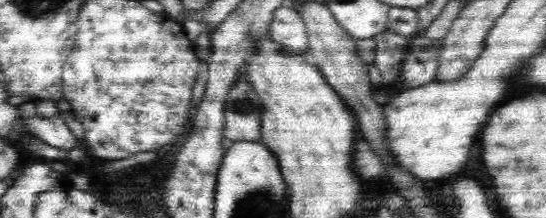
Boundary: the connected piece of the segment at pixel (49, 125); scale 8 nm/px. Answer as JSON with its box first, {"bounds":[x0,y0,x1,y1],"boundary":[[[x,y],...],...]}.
{"bounds":[21,112,82,152],"boundary":[[[59,112],[49,118],[24,117],[21,127],[29,129],[29,133],[32,136],[36,136],[43,142],[55,146],[55,148],[59,148],[64,152],[82,146],[82,143],[69,129],[69,125],[59,117]]]}

